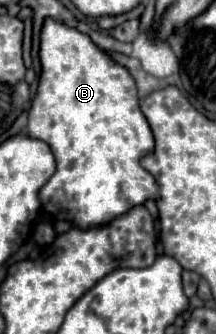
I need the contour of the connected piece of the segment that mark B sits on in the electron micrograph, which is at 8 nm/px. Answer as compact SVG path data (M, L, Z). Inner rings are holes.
M46 19L40 35L40 85L28 113L28 135L50 145L56 159L56 173L40 189L38 197L44 211L60 211L78 229L102 227L112 219L128 213L136 205L144 205L148 199L160 197L156 179L142 169L140 159L154 149L154 137L146 117L138 107L136 85L130 73L118 63L110 63L106 53L100 51L88 35L74 27Z

